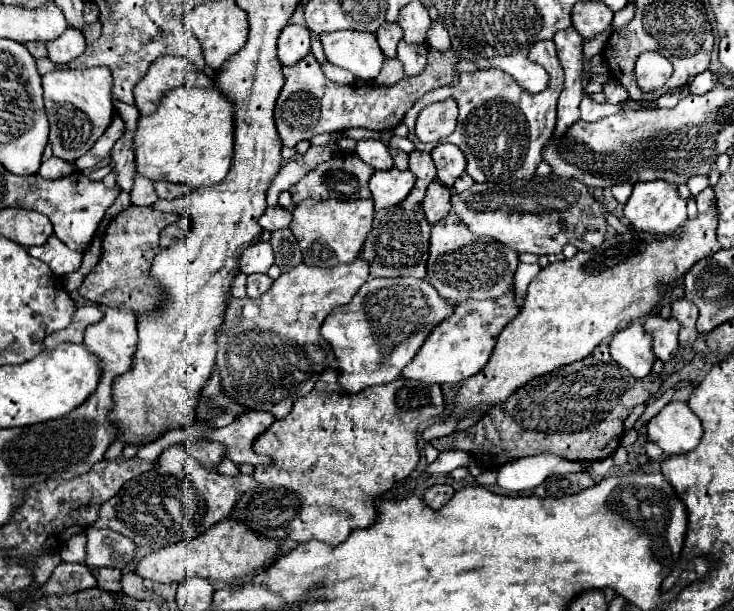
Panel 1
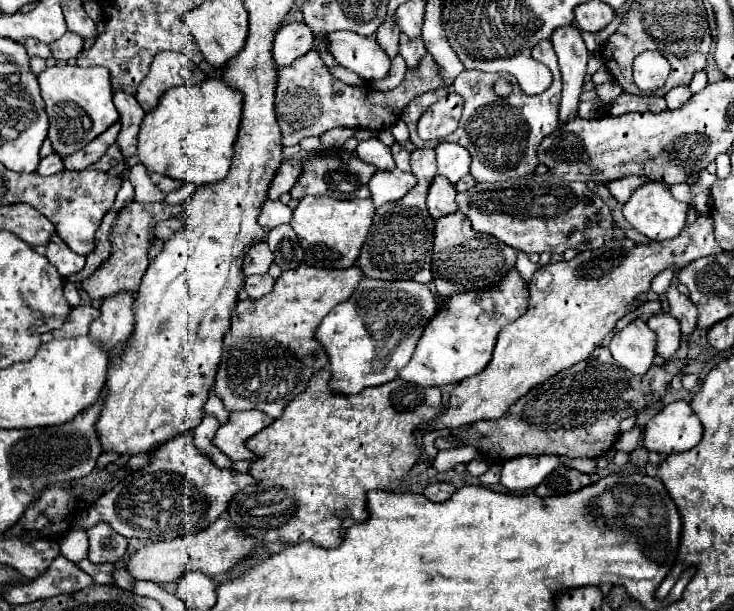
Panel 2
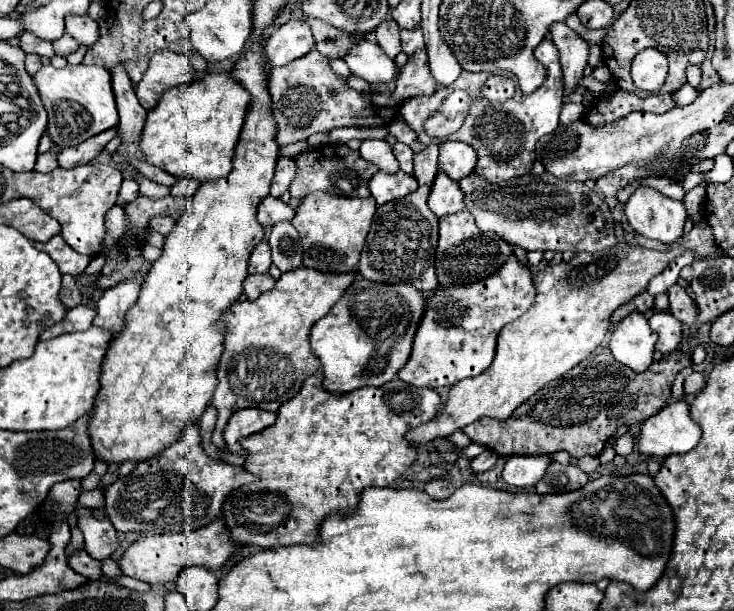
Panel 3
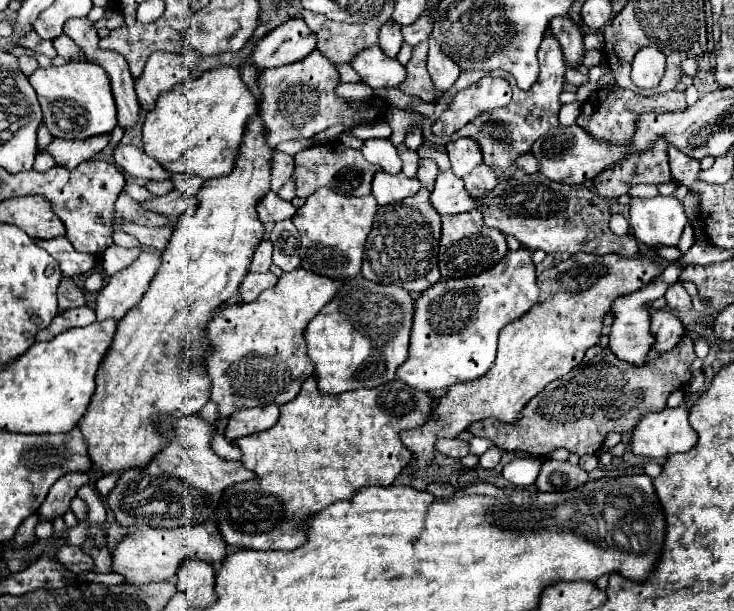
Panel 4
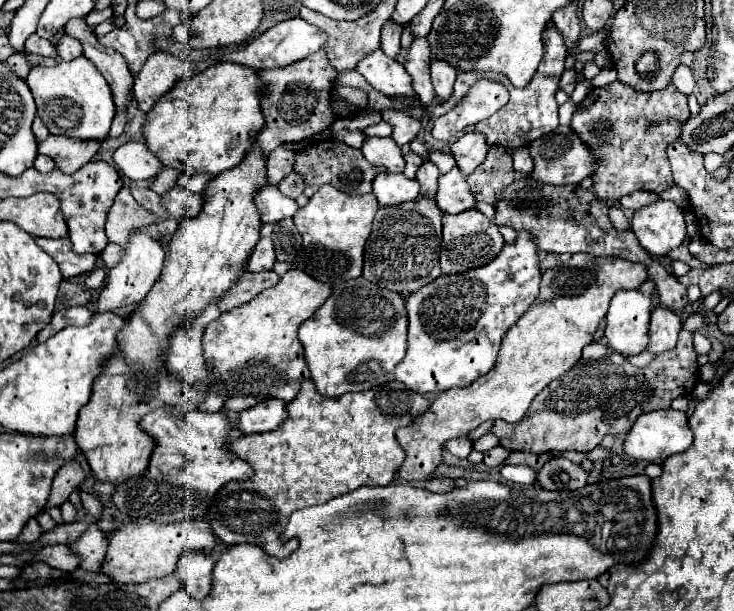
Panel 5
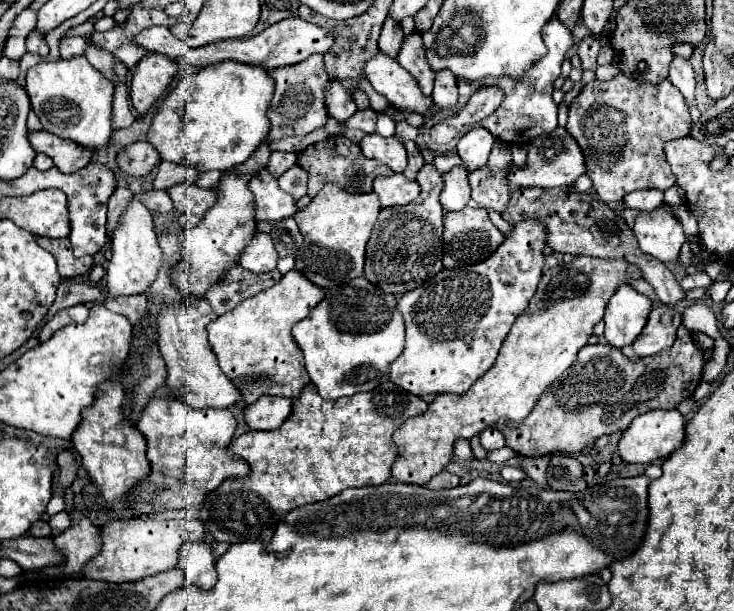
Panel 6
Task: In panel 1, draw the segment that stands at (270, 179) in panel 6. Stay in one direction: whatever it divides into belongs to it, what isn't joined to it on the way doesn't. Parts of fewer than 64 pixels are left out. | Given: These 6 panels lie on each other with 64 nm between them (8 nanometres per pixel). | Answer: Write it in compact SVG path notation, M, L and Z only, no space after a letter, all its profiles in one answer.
M268 206L258 222L268 232L272 232L276 228L286 228L292 222L292 212L284 206Z

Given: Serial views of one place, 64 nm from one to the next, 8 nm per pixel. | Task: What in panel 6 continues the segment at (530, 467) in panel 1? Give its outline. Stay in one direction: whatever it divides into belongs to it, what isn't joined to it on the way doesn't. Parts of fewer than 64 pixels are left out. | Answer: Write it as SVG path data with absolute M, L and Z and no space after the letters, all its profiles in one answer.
M504 466L500 470L500 476L506 480L506 482L518 482L522 478L526 478L526 472L522 468L514 468L514 466Z

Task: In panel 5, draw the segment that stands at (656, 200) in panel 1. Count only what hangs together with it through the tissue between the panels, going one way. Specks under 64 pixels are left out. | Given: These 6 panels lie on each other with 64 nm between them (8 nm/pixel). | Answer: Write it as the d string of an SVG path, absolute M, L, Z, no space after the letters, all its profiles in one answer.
M658 200L652 206L636 210L632 218L632 232L646 252L664 258L686 238L684 212L672 202Z

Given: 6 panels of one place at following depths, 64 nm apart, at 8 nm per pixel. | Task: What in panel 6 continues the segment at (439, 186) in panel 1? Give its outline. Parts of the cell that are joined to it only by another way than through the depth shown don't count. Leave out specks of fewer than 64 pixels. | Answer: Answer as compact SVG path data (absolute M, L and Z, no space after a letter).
M454 166L444 176L444 188L440 194L440 204L444 212L456 212L464 208L470 200L470 184L468 184L468 172L464 166Z

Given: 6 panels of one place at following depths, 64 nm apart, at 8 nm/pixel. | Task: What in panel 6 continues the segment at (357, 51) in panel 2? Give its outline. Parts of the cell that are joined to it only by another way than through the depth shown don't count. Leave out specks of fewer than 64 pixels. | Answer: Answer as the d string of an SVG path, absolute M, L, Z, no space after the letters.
M378 52L372 60L368 60L364 72L374 90L386 96L394 108L430 116L430 110L434 106L432 98L422 94L416 78L410 76L394 58Z

